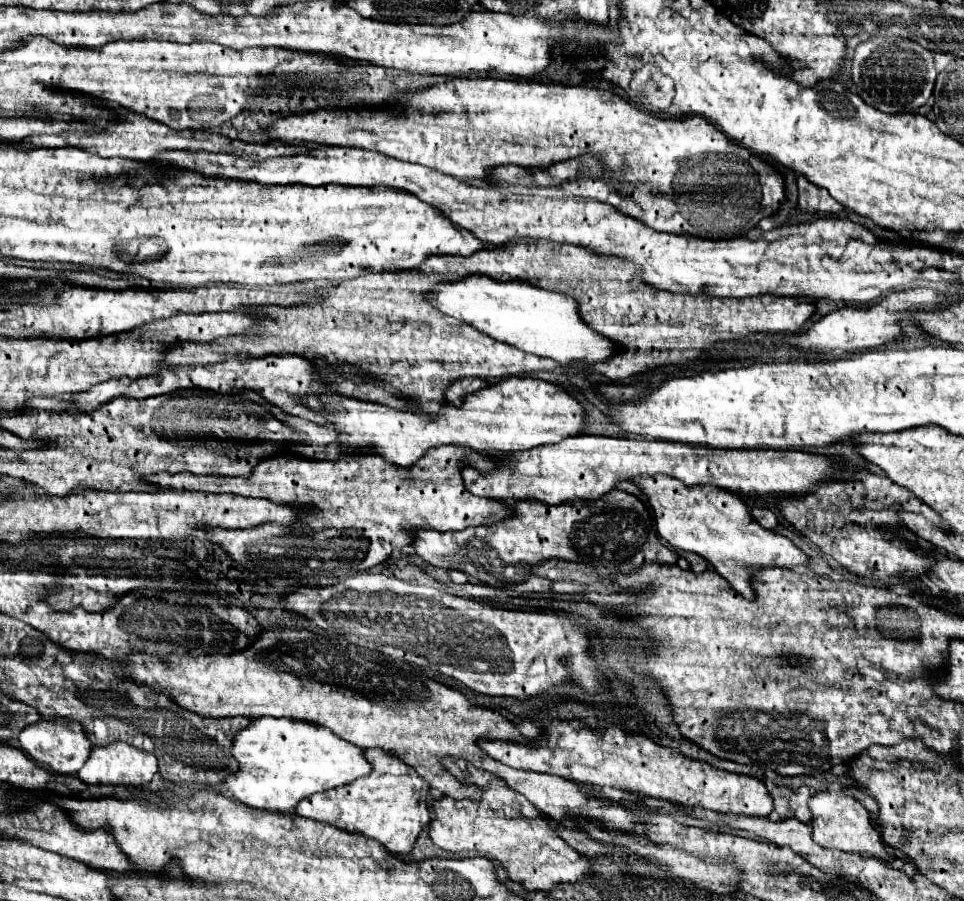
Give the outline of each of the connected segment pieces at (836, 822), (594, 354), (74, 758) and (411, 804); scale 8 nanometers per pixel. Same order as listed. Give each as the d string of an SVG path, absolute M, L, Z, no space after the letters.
M821 791L815 793L809 799L811 809L811 827L813 827L813 839L815 843L829 847L829 849L841 849L849 853L865 853L871 857L887 857L887 847L879 835L879 831L873 827L869 811L851 795L845 795L843 791Z
M473 275L471 283L441 285L433 289L433 305L445 315L451 315L475 329L491 335L493 339L511 343L521 351L549 357L559 365L571 369L577 363L607 361L615 353L615 343L589 329L577 315L575 299L543 291L523 281L491 281L489 277Z
M41 719L35 725L27 725L21 735L19 735L19 743L23 747L23 751L39 765L49 767L53 773L59 775L73 775L79 771L79 767L83 767L83 763L87 761L87 755L91 753L91 743L83 733L83 727L73 723L73 721L65 721L65 719L53 719L53 721L45 721Z
M367 749L365 755L373 765L371 775L337 787L335 791L311 795L303 799L295 811L301 817L323 821L343 831L375 839L389 853L411 853L421 831L431 823L427 807L429 783L425 783L417 771L401 761L393 751Z

